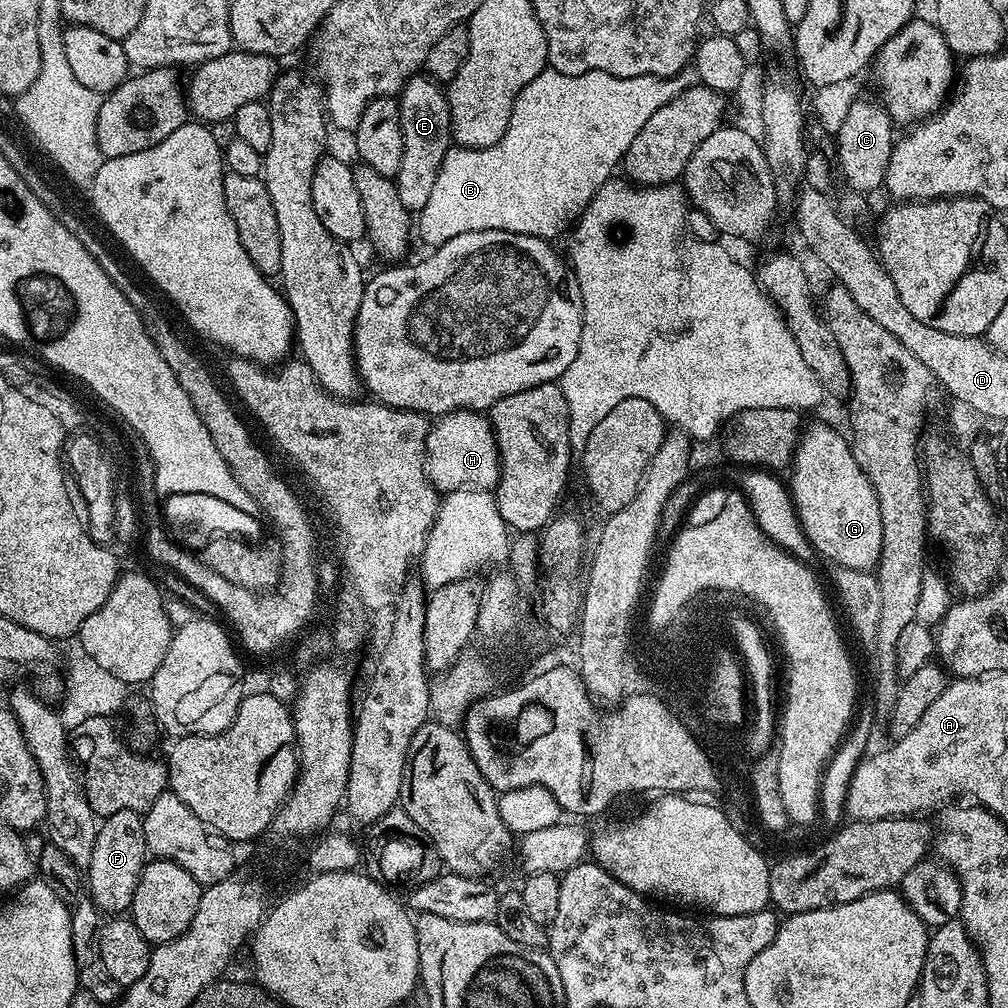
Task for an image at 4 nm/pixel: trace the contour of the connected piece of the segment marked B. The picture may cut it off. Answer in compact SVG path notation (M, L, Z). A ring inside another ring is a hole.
M692 66L684 69L682 79L663 76L622 78L605 72L567 76L545 67L538 78L518 94L510 114L510 126L498 144L489 148L449 148L442 158L438 178L434 178L434 190L430 190L430 198L418 214L419 239L421 236L426 243L432 244L428 246L439 246L450 242L450 238L458 238L458 234L502 230L555 241L555 236L564 227L567 229L584 213L596 191L613 179L615 172L612 171L621 167L626 150L630 150L630 142L634 142L638 130L646 126L650 114L682 94L686 85L696 83L696 69Z

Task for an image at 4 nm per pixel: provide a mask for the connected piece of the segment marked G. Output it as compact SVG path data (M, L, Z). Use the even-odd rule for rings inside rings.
M812 424L800 433L800 443L796 446L796 454L792 458L790 473L790 491L800 524L812 543L815 551L833 560L833 565L841 568L853 568L856 571L875 569L880 562L882 550L882 514L878 510L878 498L874 494L874 486L866 478L866 474L854 462L851 443L844 440L828 424Z

